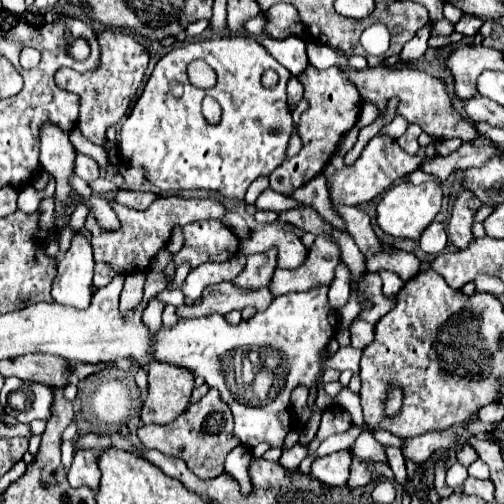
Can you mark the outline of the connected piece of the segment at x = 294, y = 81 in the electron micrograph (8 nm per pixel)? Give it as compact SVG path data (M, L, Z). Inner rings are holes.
M292 76L292 78L288 80L288 86L286 86L286 94L288 94L288 104L290 104L290 106L298 104L298 102L300 102L300 98L302 98L302 92L304 92L302 84L298 82L298 78L296 78L296 76Z

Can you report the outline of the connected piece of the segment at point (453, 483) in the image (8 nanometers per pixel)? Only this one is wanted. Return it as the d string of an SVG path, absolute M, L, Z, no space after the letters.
M456 462L446 473L446 483L451 488L455 489L459 485L462 485L468 477L467 468Z

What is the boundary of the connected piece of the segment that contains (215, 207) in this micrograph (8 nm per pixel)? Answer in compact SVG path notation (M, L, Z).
M168 196L168 198L158 198L148 210L132 210L132 208L126 208L126 206L120 206L118 202L112 202L116 204L116 214L120 216L120 230L116 232L110 232L110 230L102 230L100 224L94 220L92 214L88 214L86 218L86 230L90 230L92 234L92 248L94 248L94 260L96 262L108 262L112 264L114 270L118 272L138 272L138 270L144 270L148 268L150 264L150 258L158 252L158 248L162 248L168 240L170 240L170 234L172 234L172 228L176 224L182 224L181 220L185 220L187 223L198 222L206 219L221 219L226 214L226 208L224 204L216 198L216 196L210 196L208 198L178 198L178 196Z

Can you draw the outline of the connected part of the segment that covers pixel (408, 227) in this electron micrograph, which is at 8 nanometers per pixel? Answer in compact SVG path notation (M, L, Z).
M400 182L392 186L388 192L382 194L382 200L378 202L378 226L394 236L394 238L412 238L418 240L426 226L434 220L434 216L440 212L440 202L442 202L442 190L436 184L410 184L410 182Z

